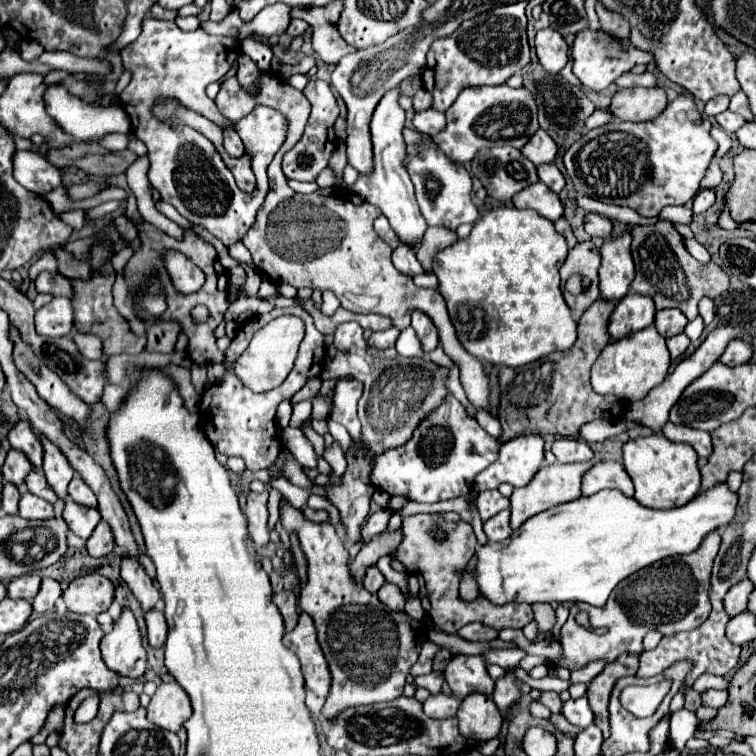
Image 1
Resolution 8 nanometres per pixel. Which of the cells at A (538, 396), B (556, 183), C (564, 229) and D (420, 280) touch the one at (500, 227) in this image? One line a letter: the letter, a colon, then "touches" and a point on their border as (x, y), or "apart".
A: touches (548, 354)
B: apart
C: touches (560, 235)
D: touches (436, 279)

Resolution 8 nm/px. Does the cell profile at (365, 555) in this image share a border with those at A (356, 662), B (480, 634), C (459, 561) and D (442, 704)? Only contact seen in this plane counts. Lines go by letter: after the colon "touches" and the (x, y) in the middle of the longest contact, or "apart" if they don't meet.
A: touches (351, 574)
B: apart
C: touches (401, 539)
D: apart

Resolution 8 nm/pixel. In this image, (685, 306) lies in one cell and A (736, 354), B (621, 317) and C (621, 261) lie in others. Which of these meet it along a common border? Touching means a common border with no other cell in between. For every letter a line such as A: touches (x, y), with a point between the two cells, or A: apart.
A: apart
B: touches (645, 295)
C: touches (632, 261)

